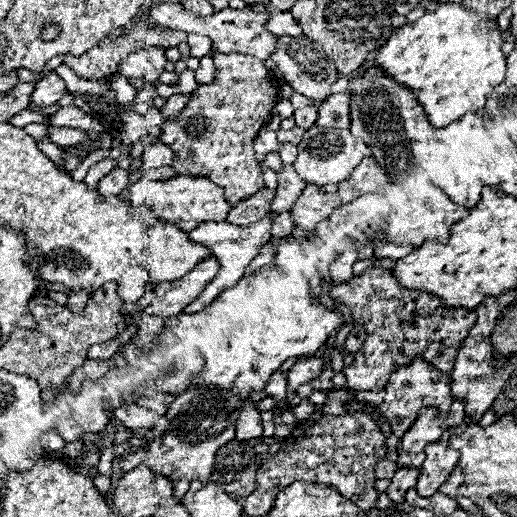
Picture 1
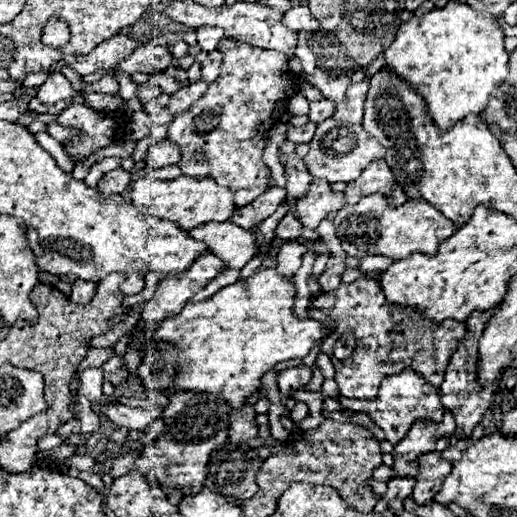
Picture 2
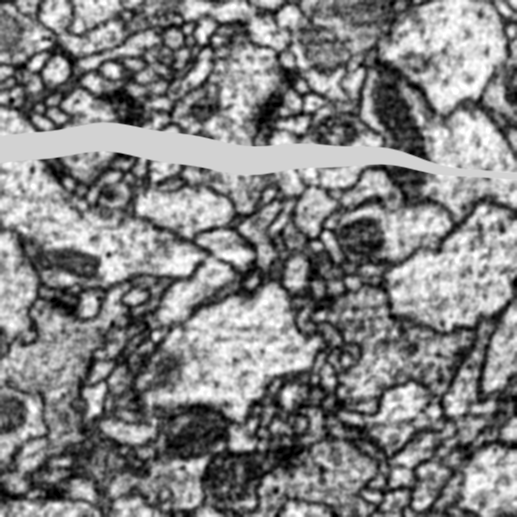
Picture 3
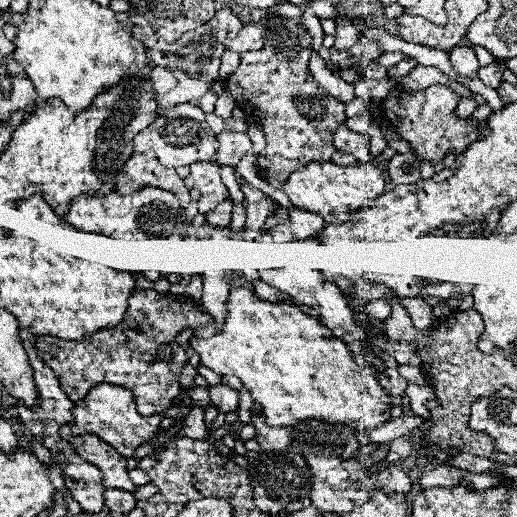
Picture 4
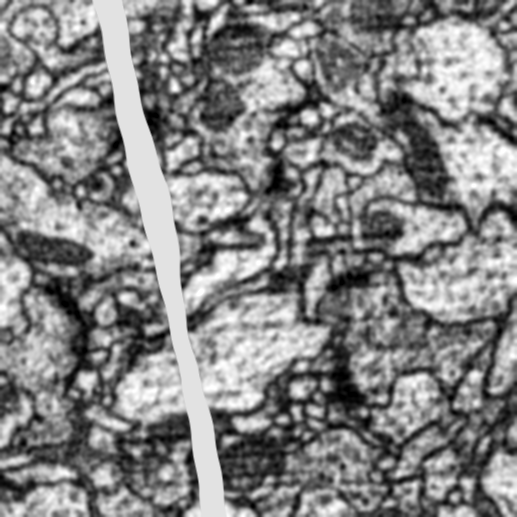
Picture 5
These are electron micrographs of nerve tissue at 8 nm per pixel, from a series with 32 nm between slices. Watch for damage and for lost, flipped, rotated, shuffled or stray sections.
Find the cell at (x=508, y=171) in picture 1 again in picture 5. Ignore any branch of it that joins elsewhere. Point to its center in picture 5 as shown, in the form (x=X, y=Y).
(x=476, y=167)

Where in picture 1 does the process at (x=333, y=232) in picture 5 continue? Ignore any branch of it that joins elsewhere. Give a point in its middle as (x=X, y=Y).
(x=284, y=226)

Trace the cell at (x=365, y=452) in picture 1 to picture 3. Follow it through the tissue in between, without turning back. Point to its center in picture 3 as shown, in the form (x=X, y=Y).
(x=334, y=473)

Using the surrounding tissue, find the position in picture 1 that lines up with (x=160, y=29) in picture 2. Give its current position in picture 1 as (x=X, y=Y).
(x=153, y=34)

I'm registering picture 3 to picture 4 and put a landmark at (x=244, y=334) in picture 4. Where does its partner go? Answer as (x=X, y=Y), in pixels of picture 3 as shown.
(x=270, y=331)

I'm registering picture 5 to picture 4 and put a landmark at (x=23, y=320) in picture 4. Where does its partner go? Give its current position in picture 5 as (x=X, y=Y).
(x=504, y=303)

